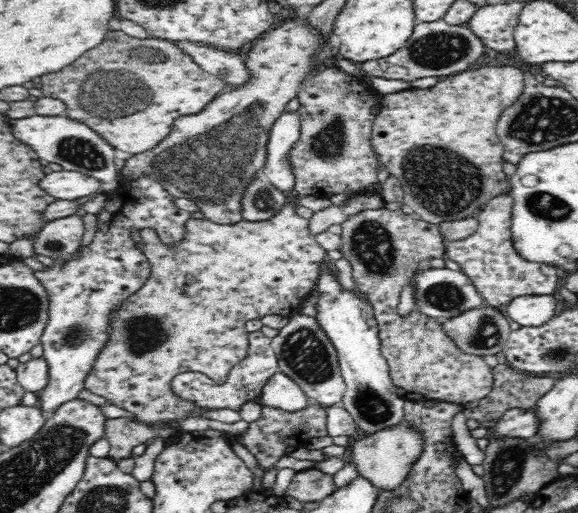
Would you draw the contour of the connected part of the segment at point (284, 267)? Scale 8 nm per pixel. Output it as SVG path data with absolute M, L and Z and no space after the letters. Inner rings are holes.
M286 203L274 216L269 219L256 221L254 223L242 219L233 225L221 225L207 218L195 219L191 218L185 223L185 236L182 241L175 246L164 245L153 228L141 229L141 243L136 244L136 247L148 257L151 265L151 272L147 284L143 285L137 293L130 296L117 310L112 311L108 324L109 341L105 343L105 347L101 349L99 357L95 359L93 370L87 375L84 386L85 389L101 395L108 399L111 404L127 409L136 415L136 419L142 421L143 424L153 424L159 421L171 421L174 419L183 419L189 415L189 411L210 410L205 407L200 407L190 401L179 399L171 389L172 380L178 375L186 372L200 373L216 382L223 384L227 381L229 373L239 366L242 359L245 359L249 349L248 332L245 329L245 322L251 319L261 319L266 315L280 315L290 318L296 315L303 301L306 301L313 289L317 279L319 279L319 267L321 263L327 260L326 252L317 243L315 237L309 232L309 219L299 216L295 212L296 206L293 203Z

